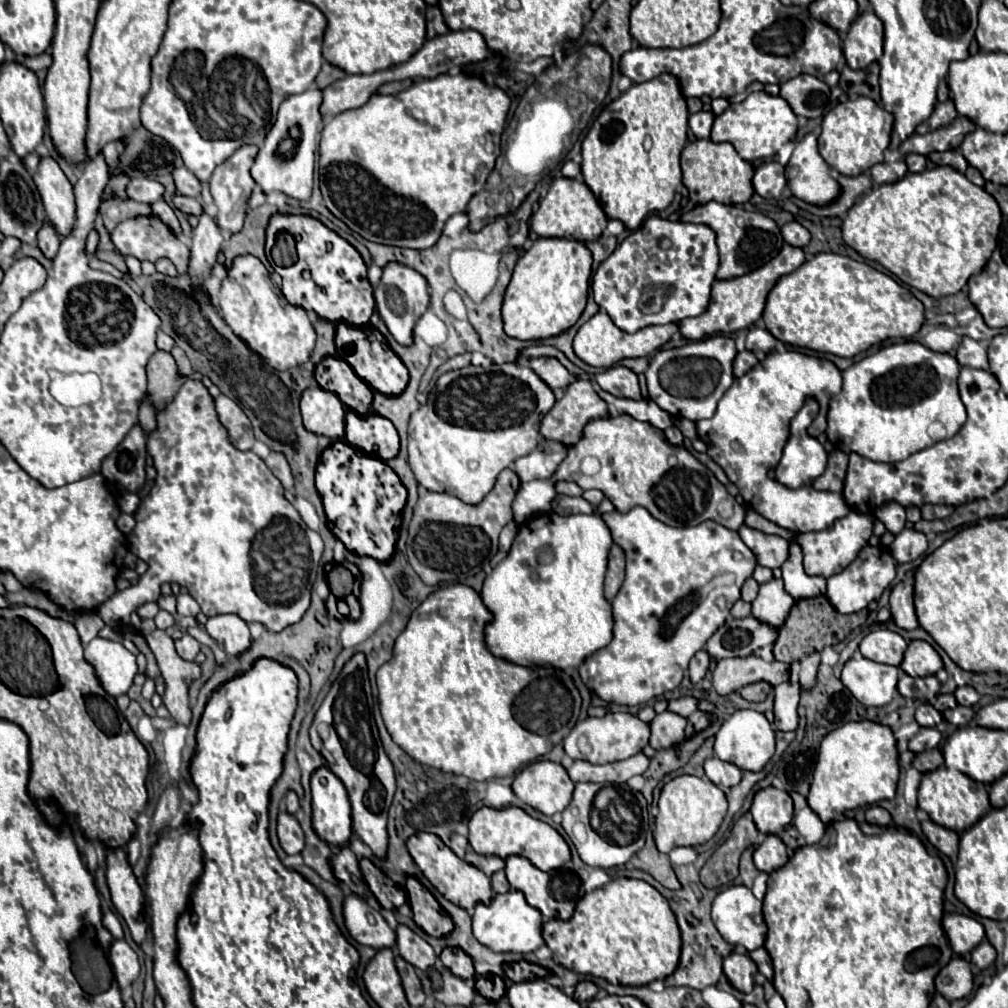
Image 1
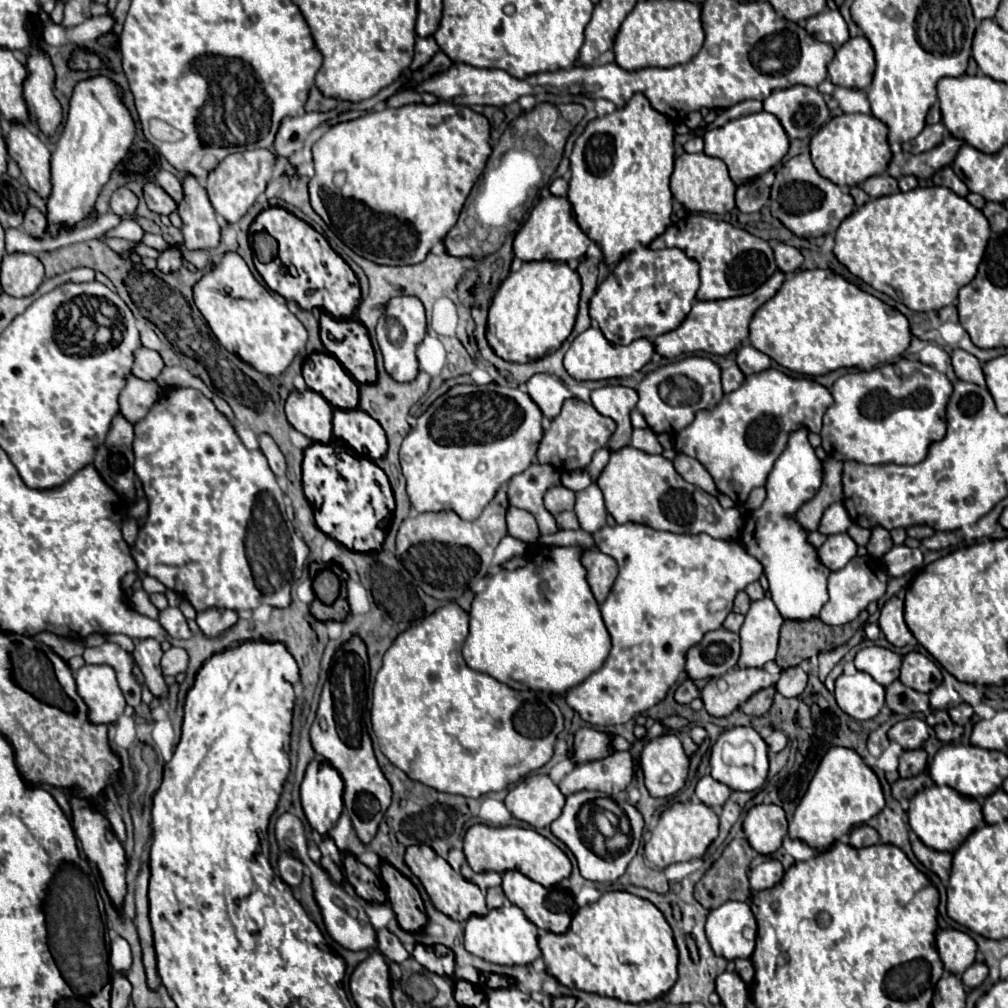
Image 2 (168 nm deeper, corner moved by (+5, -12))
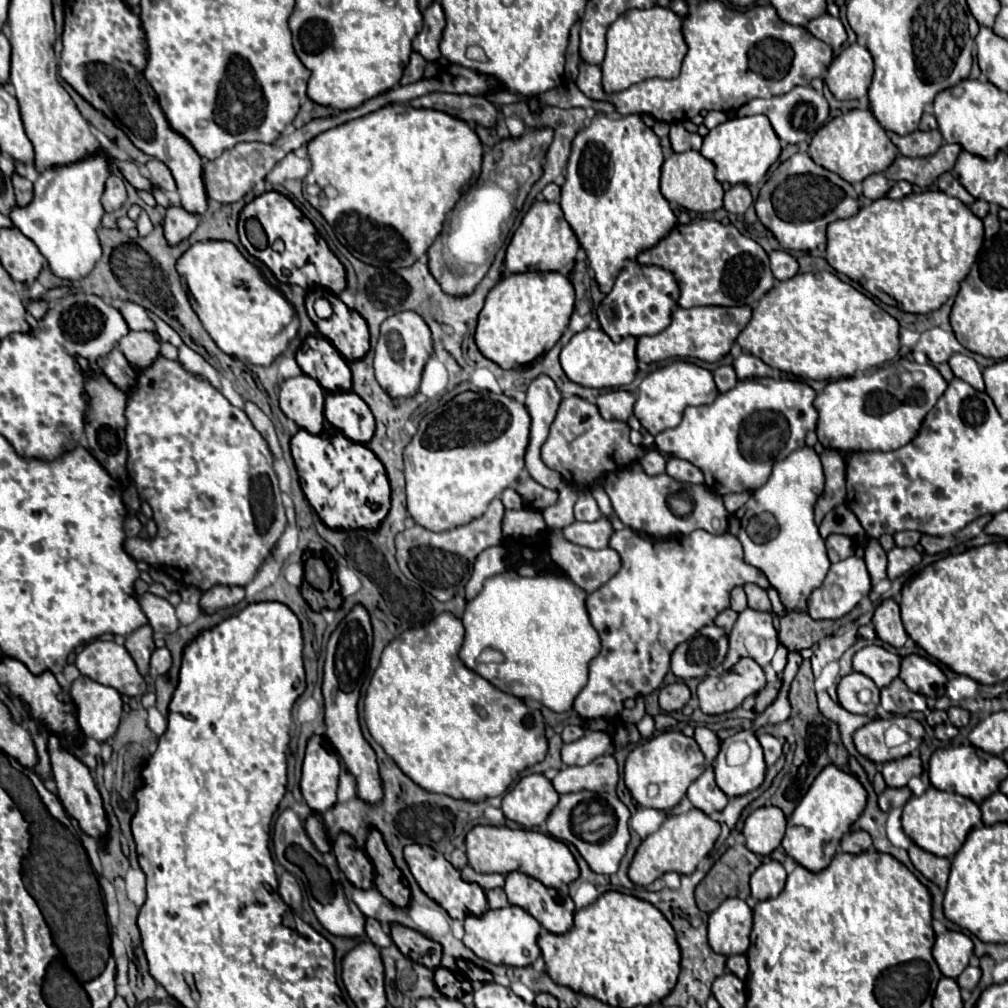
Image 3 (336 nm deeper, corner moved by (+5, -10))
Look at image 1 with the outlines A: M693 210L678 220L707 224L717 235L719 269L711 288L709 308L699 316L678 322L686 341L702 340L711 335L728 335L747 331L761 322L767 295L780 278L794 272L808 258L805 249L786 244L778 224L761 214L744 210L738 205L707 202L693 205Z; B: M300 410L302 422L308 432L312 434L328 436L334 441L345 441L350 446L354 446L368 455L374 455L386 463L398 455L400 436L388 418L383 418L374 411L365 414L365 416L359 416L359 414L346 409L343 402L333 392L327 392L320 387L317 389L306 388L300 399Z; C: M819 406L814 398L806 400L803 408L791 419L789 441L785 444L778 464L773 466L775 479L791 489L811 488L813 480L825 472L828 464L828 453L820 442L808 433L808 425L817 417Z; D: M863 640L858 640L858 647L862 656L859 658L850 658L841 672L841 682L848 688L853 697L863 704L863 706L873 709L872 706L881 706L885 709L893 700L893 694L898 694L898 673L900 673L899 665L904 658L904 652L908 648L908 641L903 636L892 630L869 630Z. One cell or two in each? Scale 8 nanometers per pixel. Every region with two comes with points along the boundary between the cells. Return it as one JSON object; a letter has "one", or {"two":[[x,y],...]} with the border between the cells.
{"A":{"two":[[785,242],[767,263],[763,263],[742,275],[736,275],[729,279],[716,279]]},"B":{"two":[[348,410],[344,418],[345,440]]},"C":"one","D":{"two":[[862,656],[874,661],[898,666]]}}

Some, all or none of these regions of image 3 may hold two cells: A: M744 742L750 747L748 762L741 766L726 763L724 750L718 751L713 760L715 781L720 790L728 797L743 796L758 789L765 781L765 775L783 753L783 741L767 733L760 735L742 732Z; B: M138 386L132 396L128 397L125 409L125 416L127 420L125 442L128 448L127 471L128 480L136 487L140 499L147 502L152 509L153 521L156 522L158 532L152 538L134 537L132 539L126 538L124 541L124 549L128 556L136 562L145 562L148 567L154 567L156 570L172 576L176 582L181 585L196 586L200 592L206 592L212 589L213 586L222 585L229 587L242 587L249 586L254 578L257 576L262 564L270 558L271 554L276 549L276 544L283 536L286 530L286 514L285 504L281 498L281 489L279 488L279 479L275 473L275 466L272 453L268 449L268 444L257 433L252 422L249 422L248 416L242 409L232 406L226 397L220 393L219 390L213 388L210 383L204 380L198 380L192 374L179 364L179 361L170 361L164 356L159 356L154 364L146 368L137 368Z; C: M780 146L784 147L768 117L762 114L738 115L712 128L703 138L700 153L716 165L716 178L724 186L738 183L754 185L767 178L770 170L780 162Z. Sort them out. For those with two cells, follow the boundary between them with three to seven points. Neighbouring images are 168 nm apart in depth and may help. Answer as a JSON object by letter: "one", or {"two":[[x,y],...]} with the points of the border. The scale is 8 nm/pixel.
{"A":{"two":[[757,735],[756,737],[762,746],[764,761],[769,766]]},"B":"one","C":"one"}

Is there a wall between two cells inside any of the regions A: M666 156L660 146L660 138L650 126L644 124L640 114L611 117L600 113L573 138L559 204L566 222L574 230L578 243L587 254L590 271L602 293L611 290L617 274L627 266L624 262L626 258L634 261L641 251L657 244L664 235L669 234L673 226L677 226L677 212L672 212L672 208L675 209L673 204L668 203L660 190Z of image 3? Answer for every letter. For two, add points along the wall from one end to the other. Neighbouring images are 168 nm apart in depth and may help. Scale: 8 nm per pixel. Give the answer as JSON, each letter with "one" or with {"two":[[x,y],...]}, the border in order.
{"A":"one"}

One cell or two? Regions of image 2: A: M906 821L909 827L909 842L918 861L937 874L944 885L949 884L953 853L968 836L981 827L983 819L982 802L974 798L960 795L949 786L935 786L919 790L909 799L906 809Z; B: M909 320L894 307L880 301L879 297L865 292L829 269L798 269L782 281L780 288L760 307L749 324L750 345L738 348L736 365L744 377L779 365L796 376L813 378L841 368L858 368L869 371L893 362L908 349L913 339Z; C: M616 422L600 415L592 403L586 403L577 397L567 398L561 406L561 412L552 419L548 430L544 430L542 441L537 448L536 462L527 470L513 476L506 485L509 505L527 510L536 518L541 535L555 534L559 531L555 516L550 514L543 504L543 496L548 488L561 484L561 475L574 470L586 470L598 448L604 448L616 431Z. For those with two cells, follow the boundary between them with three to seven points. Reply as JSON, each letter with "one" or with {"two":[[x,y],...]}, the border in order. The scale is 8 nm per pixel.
{"A":{"two":[[909,829],[930,848],[938,851],[948,851],[952,854]]},"B":{"two":[[750,345],[765,353],[774,365]]},"C":{"two":[[536,462],[549,463],[560,475]]}}

